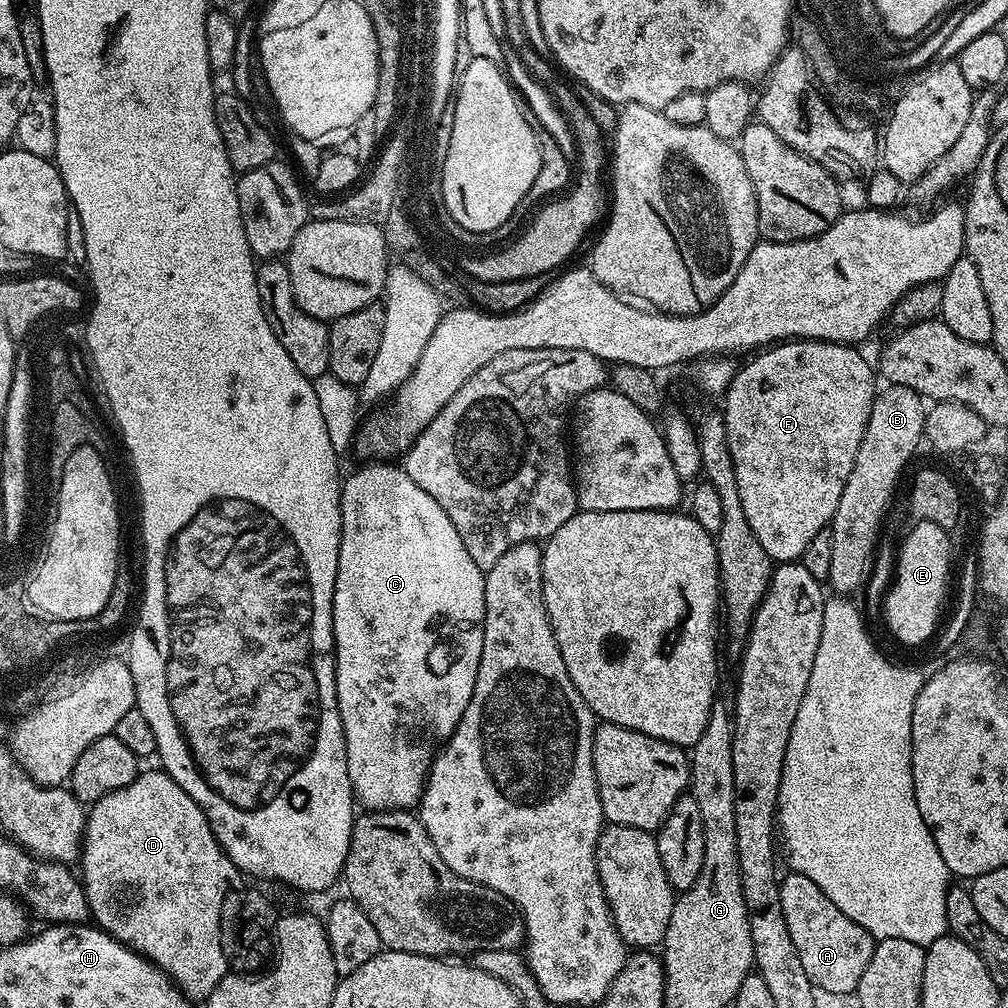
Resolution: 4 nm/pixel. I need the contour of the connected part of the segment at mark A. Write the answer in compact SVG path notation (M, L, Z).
M793 871L787 875L780 880L782 914L786 917L786 930L790 930L790 942L794 942L798 962L802 962L802 970L806 970L806 978L810 978L813 989L821 993L829 992L832 996L855 993L862 973L870 966L877 941L858 926L858 922L846 918L810 878Z

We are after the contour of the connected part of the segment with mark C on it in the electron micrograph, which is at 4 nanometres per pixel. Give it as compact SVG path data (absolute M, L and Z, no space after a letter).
M368 462L361 472L356 472L352 477L343 481L340 490L340 509L342 510L342 530L340 531L340 549L338 550L338 574L334 582L334 598L332 599L332 643L336 653L336 701L338 702L338 710L342 718L342 726L344 727L344 741L346 742L346 762L348 763L348 773L350 774L350 782L352 783L352 794L357 801L360 800L365 805L365 809L373 812L395 812L397 810L412 810L420 803L420 797L424 794L424 786L428 778L428 773L432 767L432 761L437 755L438 746L443 745L454 734L454 730L458 726L458 722L462 718L462 714L466 714L466 706L470 706L470 698L474 694L474 682L478 678L478 662L482 658L482 638L484 637L484 619L486 618L486 594L484 593L484 577L486 573L474 566L474 558L470 558L466 546L462 546L462 538L458 538L458 530L454 530L454 522L450 522L450 518L446 518L446 510L442 510L442 506L438 506L438 502L434 498L430 498L430 494L426 494L426 490L422 490L422 486L418 486L418 482L414 482L403 467L396 468L392 462Z

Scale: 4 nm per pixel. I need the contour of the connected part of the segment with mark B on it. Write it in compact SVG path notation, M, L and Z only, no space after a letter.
M894 384L885 389L872 401L864 437L858 446L856 465L854 470L850 470L842 498L838 498L838 510L834 510L832 515L832 553L827 583L832 584L831 591L836 594L852 594L855 588L867 582L872 572L872 551L876 548L880 519L892 500L900 471L907 466L908 459L915 454L920 440L922 444L924 436L926 404L920 393L905 384Z

